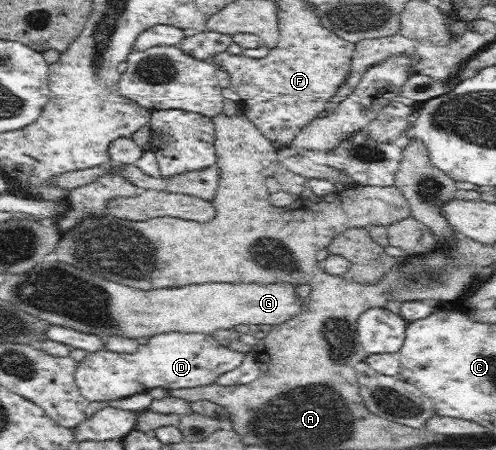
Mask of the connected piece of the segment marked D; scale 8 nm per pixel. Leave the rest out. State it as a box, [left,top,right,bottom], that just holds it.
[73,331,244,407]

